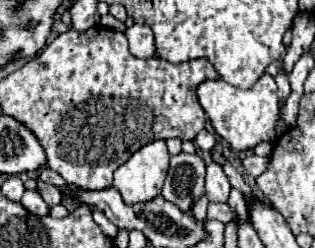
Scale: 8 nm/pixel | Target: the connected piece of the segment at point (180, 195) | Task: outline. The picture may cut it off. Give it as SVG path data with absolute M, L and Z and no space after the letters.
M181 152L171 156L171 166L163 184L161 196L173 202L179 210L189 212L193 202L205 192L205 162L199 154Z

